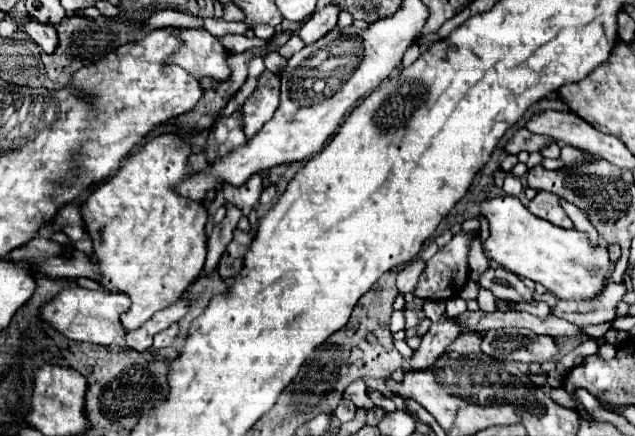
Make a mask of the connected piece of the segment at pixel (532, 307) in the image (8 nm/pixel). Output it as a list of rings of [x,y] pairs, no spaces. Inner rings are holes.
[[[538,295],[535,297],[534,302],[530,304],[516,303],[511,307],[511,309],[514,311],[530,311],[532,315],[539,317],[540,319],[544,319],[550,314],[549,305],[546,302],[542,301]]]

